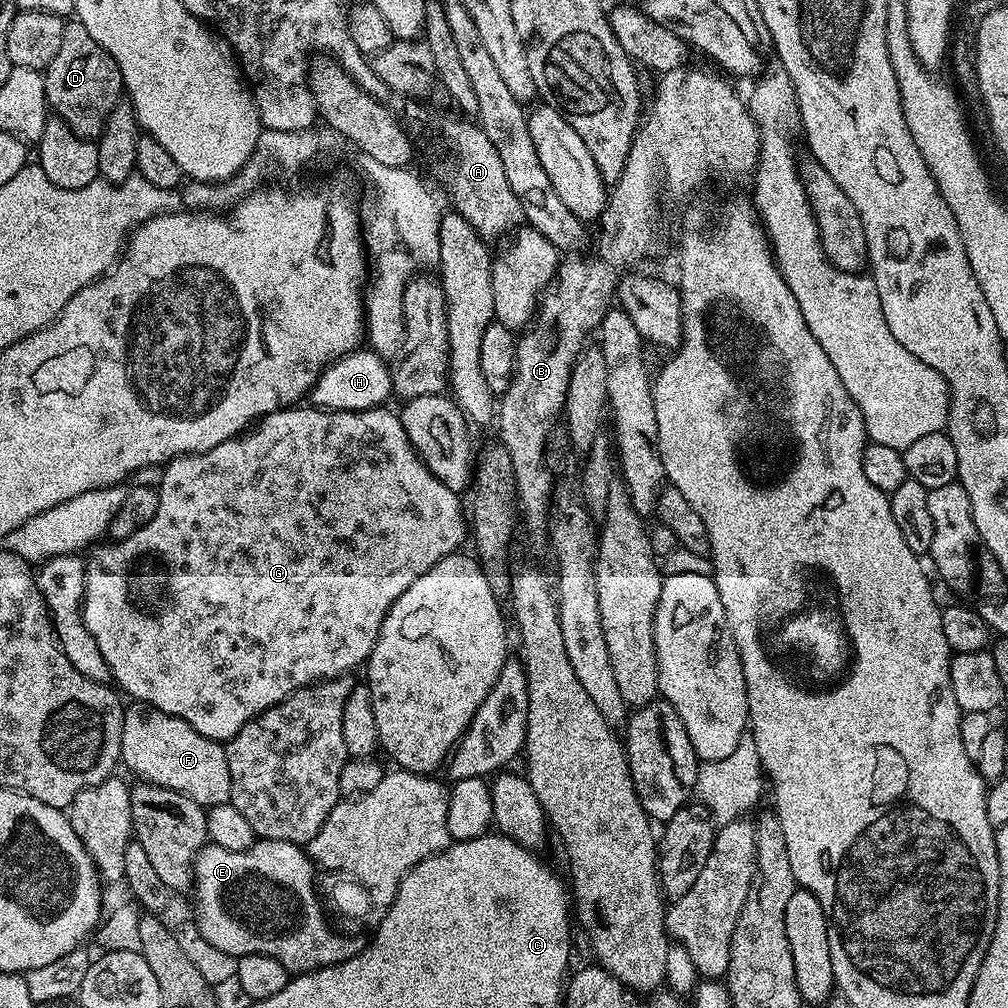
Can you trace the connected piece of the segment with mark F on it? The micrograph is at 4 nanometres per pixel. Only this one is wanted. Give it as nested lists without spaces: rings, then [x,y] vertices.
[[[132,702],[124,709],[120,759],[133,768],[141,781],[186,794],[194,802],[211,806],[231,801],[230,766],[225,745],[211,740],[182,718],[166,714],[149,704]]]

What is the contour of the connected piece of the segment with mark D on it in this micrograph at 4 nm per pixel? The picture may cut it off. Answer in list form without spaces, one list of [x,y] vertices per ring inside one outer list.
[[[78,22],[65,23],[62,44],[48,63],[44,78],[48,107],[68,129],[84,140],[95,141],[104,133],[108,115],[121,103],[126,89],[124,79],[110,54],[94,42],[86,26]]]

